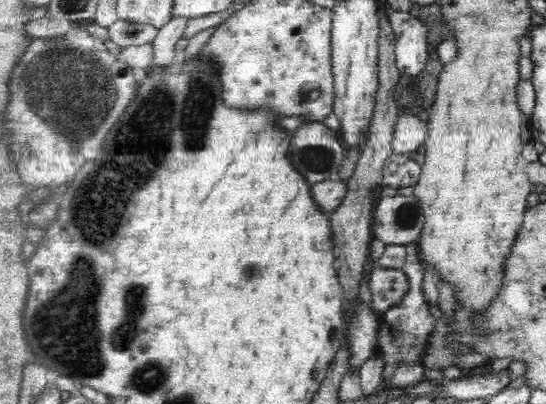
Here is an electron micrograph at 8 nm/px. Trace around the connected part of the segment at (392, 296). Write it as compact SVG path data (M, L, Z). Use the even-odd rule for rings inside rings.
M371 266L368 271L371 306L379 316L386 313L406 294L408 279L402 270Z

